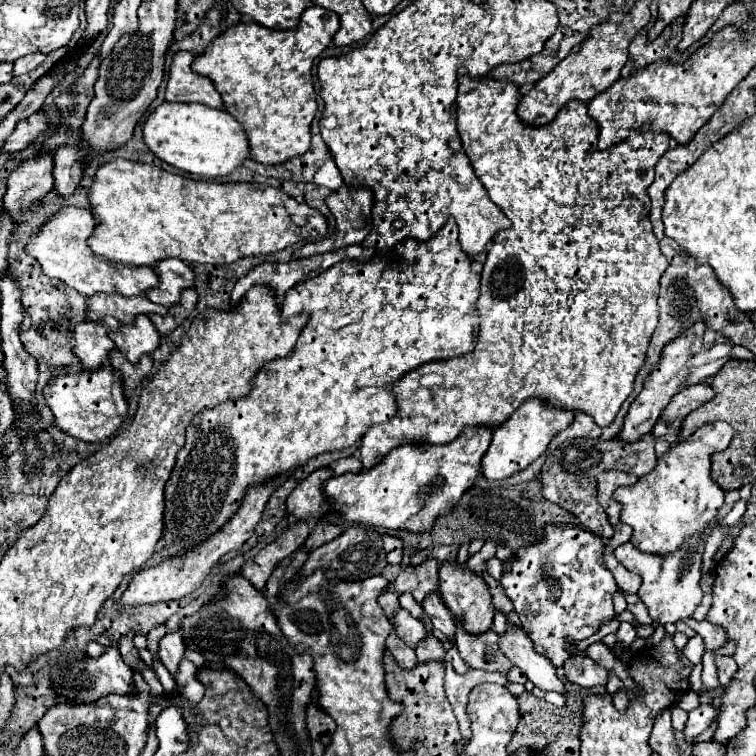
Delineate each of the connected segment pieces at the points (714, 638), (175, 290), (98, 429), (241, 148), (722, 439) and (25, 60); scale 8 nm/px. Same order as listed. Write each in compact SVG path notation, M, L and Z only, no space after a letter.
M691 617L691 619L685 619L685 623L703 637L703 641L705 641L705 651L709 651L709 653L719 651L719 649L727 643L725 631L723 631L719 625L713 625L713 623L705 621L705 619L703 619L703 621L695 621L693 617Z
M179 259L157 261L153 269L159 277L159 285L155 289L149 289L145 295L157 305L171 307L179 301L183 289L193 287L193 269Z
M109 367L105 369L83 369L81 373L75 375L61 375L53 377L45 389L43 397L55 417L55 427L61 429L63 433L93 443L93 441L103 441L109 435L113 435L125 415L127 415L127 403L123 397L123 383L119 371L113 371Z
M161 103L149 113L143 125L143 141L167 165L209 179L233 173L249 157L243 127L225 109L213 109L201 103Z
M723 421L701 425L691 437L671 445L669 451L661 459L657 459L657 465L653 467L651 473L647 473L647 477L639 477L639 481L635 485L619 487L615 491L613 499L621 505L619 519L633 529L631 543L637 549L641 549L645 553L661 553L661 555L665 555L665 553L675 551L683 543L683 539L691 537L693 533L703 533L715 523L719 507L723 505L723 499L725 499L725 491L709 477L711 455L726 449L732 437L733 429L731 429L731 425L727 425Z
M33 53L33 55L21 57L19 61L15 61L13 75L23 75L23 73L29 73L29 71L33 71L37 65L41 65L43 61L45 61L45 55L43 55L43 53Z

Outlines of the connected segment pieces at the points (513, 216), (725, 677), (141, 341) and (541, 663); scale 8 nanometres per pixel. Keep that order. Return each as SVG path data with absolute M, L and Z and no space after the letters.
M459 69L459 93L457 93L457 133L461 137L463 149L473 165L473 171L477 179L483 183L487 189L489 197L493 203L497 203L503 213L511 219L511 227L495 233L489 251L487 251L487 261L481 271L481 295L477 301L477 311L481 317L481 331L479 331L479 341L473 353L447 359L447 361L435 361L421 365L419 369L413 369L401 381L395 385L395 395L397 395L397 415L387 421L387 423L377 423L367 429L367 433L361 439L361 463L363 469L369 469L377 465L391 449L407 443L449 443L453 441L465 425L489 425L489 427L499 427L509 415L529 397L539 397L543 401L549 401L555 407L563 409L577 409L583 413L591 413L595 423L605 427L611 425L619 407L623 401L631 395L633 391L633 381L643 367L645 353L649 339L657 327L657 297L659 297L659 279L669 267L669 261L659 249L659 241L653 235L651 221L649 221L649 207L651 201L647 197L647 187L653 183L653 167L655 163L663 157L663 153L669 149L669 135L661 133L655 135L647 125L635 129L629 133L629 137L617 145L611 145L607 149L597 147L597 123L591 121L587 113L587 103L583 101L569 101L553 119L553 123L547 123L543 127L531 127L523 125L523 121L517 117L515 109L517 103L521 101L521 93L517 85L511 85L511 81L505 79L491 79L491 77L481 77L481 79L471 79L471 75L465 69Z
M717 655L717 657L715 657L715 665L717 665L717 673L719 673L719 683L721 683L723 687L729 685L729 681L733 679L735 669L737 669L733 657L721 657L721 655Z
M147 315L135 317L131 325L121 325L109 337L125 353L131 363L139 363L141 355L149 355L159 347L159 333Z
M509 623L509 629L503 635L499 635L499 649L515 667L519 667L527 675L529 681L535 683L535 687L543 691L557 691L561 695L565 693L563 683L557 679L551 661L535 653L531 639L519 625Z

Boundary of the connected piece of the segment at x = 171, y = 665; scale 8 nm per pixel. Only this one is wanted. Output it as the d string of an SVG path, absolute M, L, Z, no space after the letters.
M173 631L173 633L167 633L161 637L157 657L171 675L177 673L177 665L183 659L183 651L185 651L185 645L183 645L183 637L179 631Z

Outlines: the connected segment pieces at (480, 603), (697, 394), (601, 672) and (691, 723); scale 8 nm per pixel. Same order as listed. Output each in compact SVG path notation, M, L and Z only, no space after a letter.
M443 561L439 567L439 593L443 597L443 603L451 609L451 613L463 617L463 627L469 633L483 633L491 627L495 607L491 603L489 587L481 575L473 573L471 569L455 561Z
M699 383L693 387L685 387L681 389L677 395L673 395L673 399L669 401L669 405L663 409L661 419L665 423L671 423L677 417L687 417L693 409L697 409L699 405L707 403L709 399L715 397L715 391L711 389L709 383Z
M571 655L565 661L565 677L581 687L595 687L607 683L607 669L595 665L589 657Z
M701 703L697 709L689 711L689 719L685 725L685 739L691 743L697 735L701 735L717 717L717 709L711 703Z

